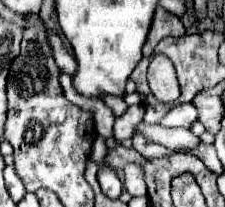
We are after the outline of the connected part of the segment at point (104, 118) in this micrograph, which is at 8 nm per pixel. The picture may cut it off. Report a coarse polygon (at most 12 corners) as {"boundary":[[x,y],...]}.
{"boundary":[[61,72],[65,98],[93,114],[97,134],[111,138],[115,122],[111,108],[101,100],[75,94],[71,76]]}

